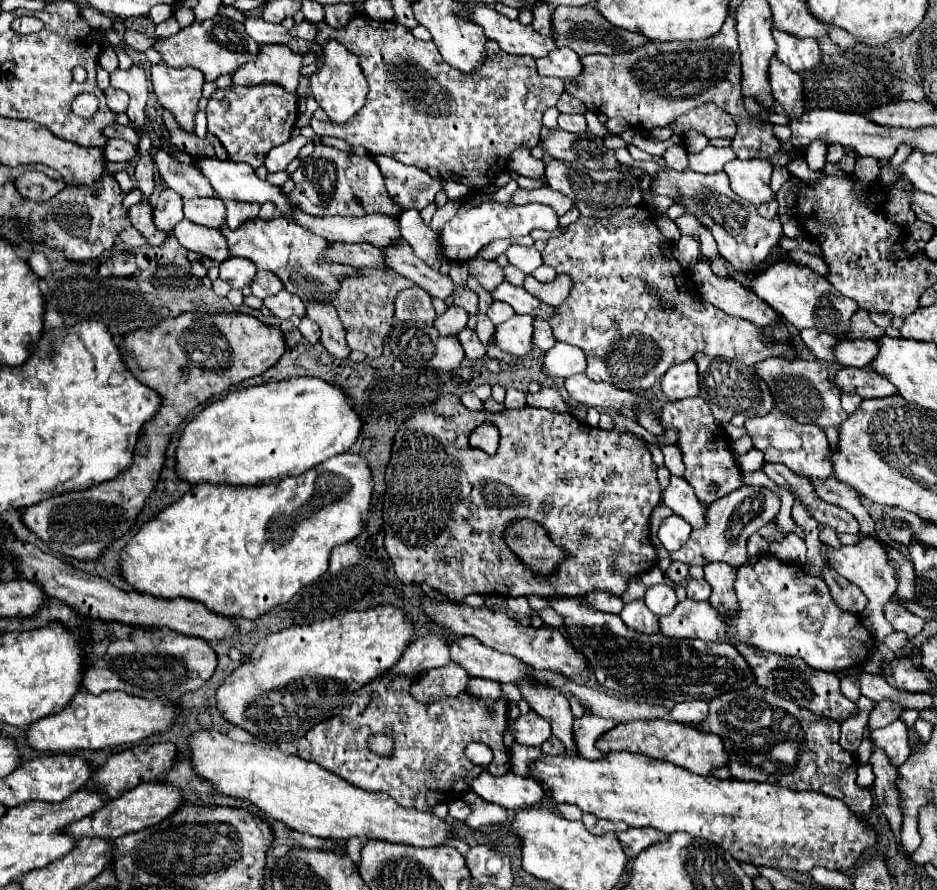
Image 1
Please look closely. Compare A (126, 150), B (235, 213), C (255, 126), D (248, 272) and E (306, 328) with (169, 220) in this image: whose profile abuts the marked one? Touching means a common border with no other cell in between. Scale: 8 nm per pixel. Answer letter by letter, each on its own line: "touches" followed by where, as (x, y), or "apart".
A: apart
B: apart
C: apart
D: apart
E: apart

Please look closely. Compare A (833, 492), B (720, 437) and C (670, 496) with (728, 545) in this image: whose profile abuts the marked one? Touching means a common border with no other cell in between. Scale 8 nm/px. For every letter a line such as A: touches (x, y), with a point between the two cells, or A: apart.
A: apart
B: touches (726, 494)
C: touches (704, 519)

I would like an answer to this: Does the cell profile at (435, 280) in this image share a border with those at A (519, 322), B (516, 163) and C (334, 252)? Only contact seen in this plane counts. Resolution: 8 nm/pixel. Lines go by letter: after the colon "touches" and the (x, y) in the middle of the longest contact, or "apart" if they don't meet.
A: apart
B: apart
C: touches (385, 258)

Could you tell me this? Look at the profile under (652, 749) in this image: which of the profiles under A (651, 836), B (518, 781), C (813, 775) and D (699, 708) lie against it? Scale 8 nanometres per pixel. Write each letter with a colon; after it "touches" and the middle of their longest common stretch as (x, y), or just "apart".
A: apart
B: apart
C: touches (717, 736)
D: touches (680, 722)

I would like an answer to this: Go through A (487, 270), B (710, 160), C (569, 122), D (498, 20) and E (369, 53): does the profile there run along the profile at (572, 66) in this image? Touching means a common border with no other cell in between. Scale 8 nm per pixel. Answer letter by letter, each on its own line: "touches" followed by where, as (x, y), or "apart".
A: apart
B: apart
C: apart
D: touches (547, 54)
E: touches (545, 75)

